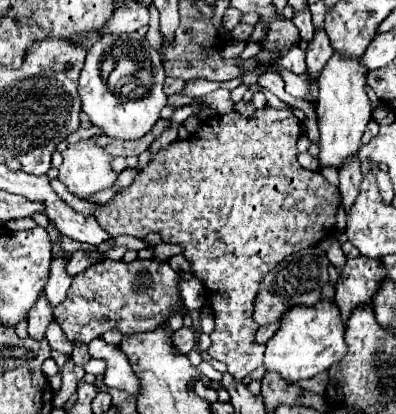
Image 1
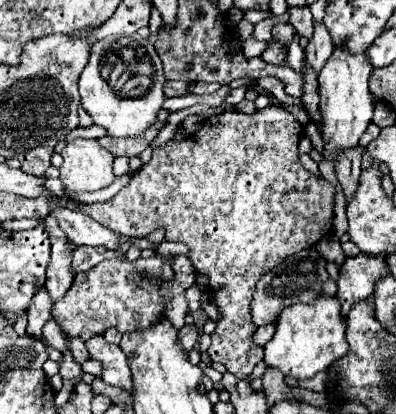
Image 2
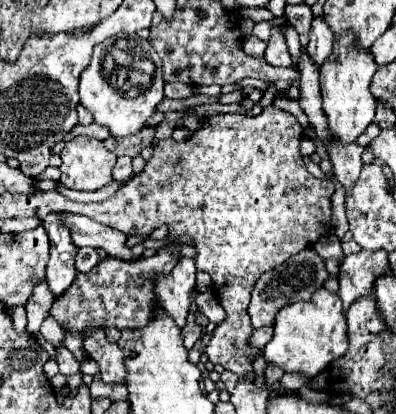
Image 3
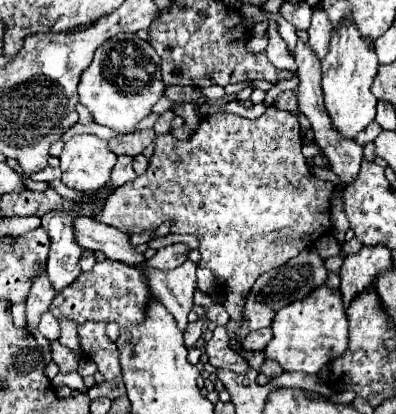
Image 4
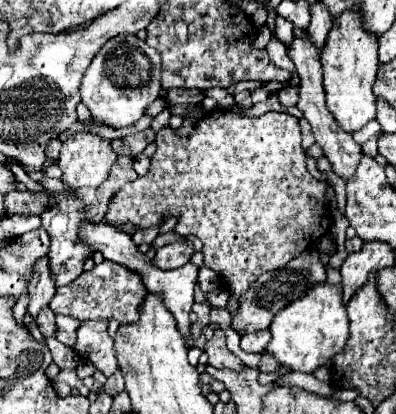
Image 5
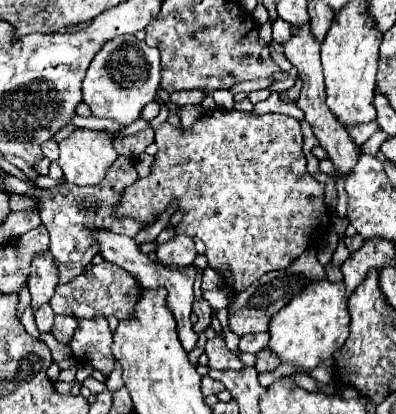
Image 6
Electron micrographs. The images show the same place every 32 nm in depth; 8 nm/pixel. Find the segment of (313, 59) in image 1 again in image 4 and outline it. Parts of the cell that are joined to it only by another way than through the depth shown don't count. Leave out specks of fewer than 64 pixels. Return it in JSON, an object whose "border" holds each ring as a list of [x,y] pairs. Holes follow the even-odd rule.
{"border":[[[322,10],[312,14],[312,26],[308,28],[310,34],[310,48],[312,52],[318,56],[318,60],[324,60],[324,56],[328,54],[328,46],[330,46],[330,38],[332,38],[332,24],[328,24],[328,18]]]}

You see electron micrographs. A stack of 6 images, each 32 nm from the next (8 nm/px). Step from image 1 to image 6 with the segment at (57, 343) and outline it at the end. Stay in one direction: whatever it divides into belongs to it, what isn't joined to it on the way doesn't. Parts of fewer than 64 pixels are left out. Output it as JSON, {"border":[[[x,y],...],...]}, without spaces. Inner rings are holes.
{"border":[[[44,304],[44,308],[40,308],[40,312],[34,314],[34,318],[36,318],[36,326],[40,332],[52,332],[54,312],[52,312],[50,304]]]}

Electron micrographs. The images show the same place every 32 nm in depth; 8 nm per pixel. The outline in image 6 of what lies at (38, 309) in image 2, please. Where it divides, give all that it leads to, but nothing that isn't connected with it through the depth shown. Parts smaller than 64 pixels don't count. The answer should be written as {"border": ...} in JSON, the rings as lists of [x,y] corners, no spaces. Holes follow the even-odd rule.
{"border":[[[48,252],[44,256],[36,256],[30,266],[28,276],[28,290],[32,294],[32,310],[36,312],[42,304],[48,304],[54,296],[56,288],[56,272],[52,272],[52,256]]]}

